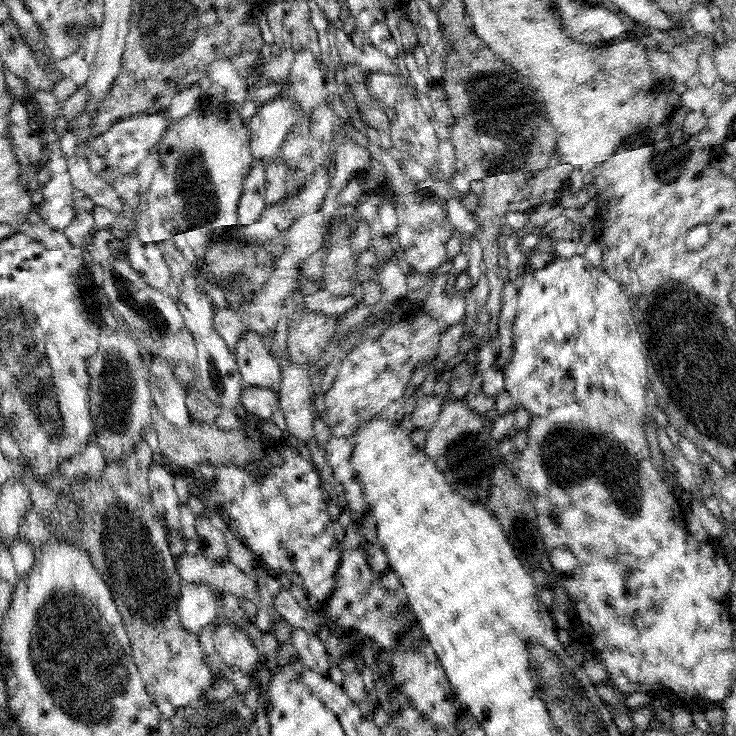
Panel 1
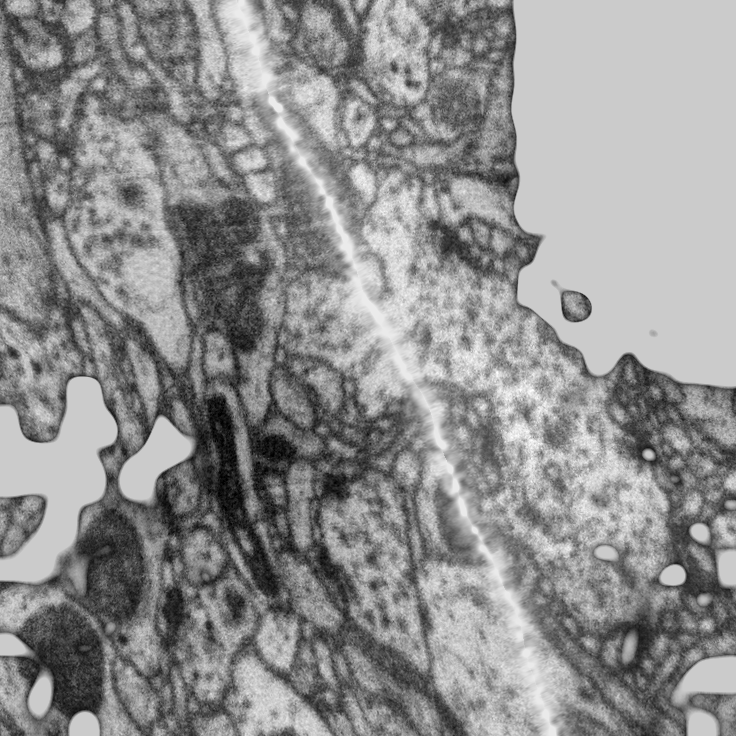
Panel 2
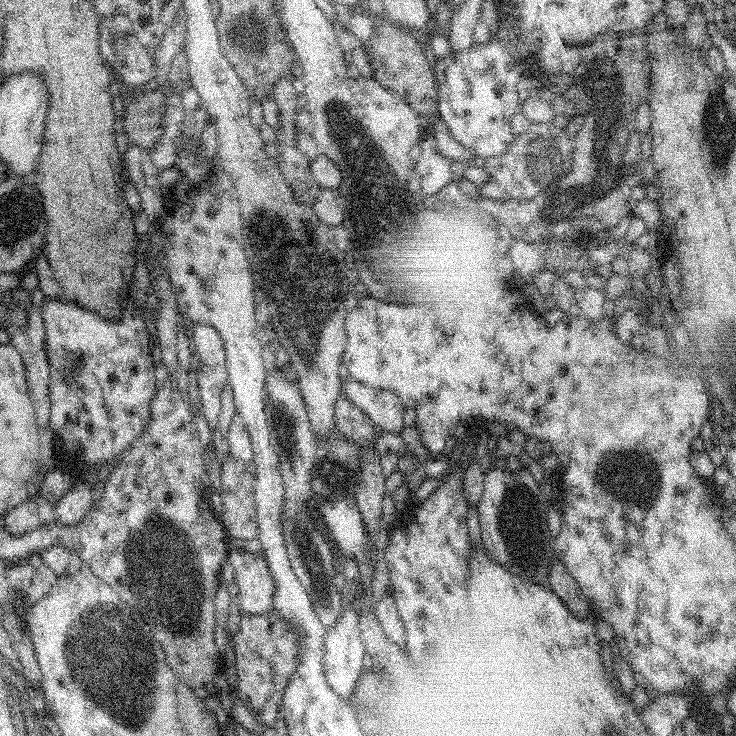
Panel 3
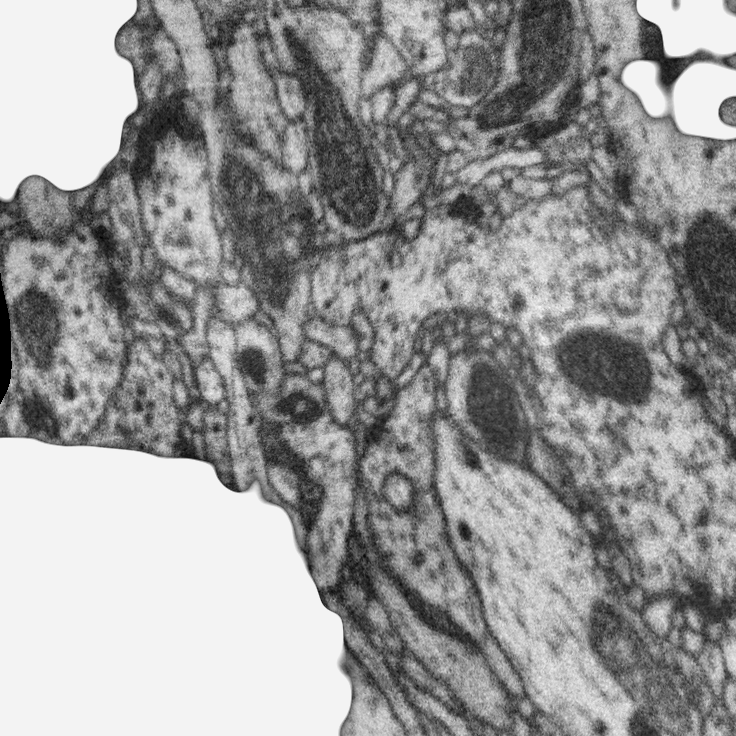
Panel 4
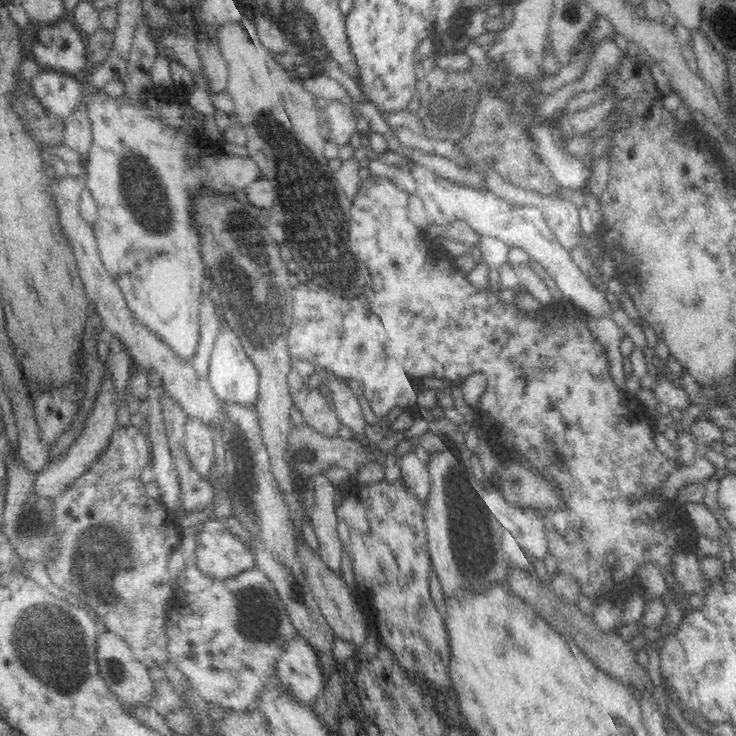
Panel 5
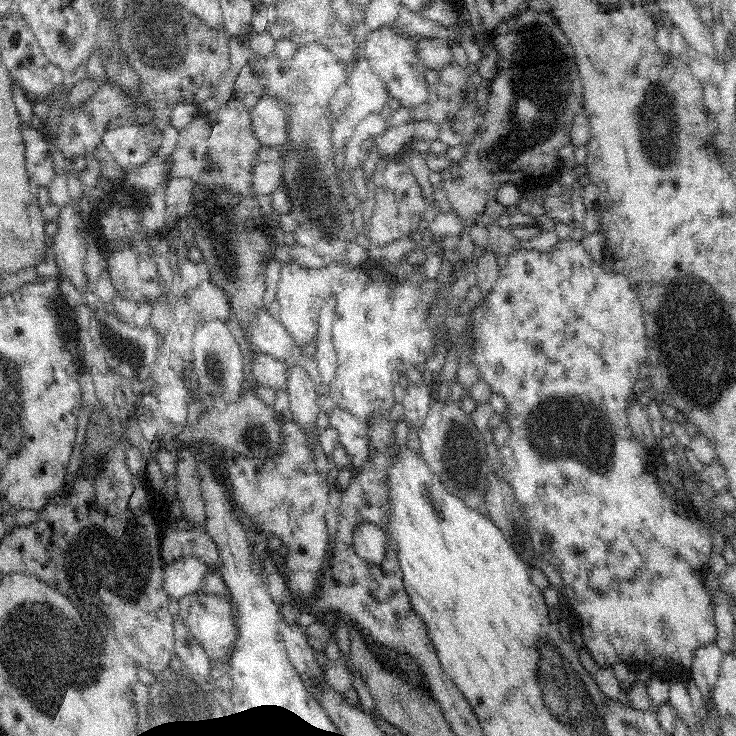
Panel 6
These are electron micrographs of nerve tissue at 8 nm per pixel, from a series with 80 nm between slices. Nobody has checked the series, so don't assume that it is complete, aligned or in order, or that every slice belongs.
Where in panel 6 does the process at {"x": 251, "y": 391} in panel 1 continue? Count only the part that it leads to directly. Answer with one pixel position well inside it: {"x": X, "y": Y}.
{"x": 269, "y": 371}

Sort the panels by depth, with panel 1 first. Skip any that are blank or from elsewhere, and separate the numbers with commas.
1, 6, 4, 3, 2, 5

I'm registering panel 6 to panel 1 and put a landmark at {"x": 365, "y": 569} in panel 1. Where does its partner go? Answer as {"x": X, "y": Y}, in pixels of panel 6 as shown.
{"x": 357, "y": 555}

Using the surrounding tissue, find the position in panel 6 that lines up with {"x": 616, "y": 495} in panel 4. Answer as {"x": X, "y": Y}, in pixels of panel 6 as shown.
{"x": 569, "y": 553}

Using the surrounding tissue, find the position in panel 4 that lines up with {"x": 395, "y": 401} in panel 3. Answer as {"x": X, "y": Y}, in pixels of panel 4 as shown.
{"x": 362, "y": 328}

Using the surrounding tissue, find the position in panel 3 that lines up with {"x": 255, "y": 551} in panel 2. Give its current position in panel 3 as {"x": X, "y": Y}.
{"x": 320, "y": 578}

